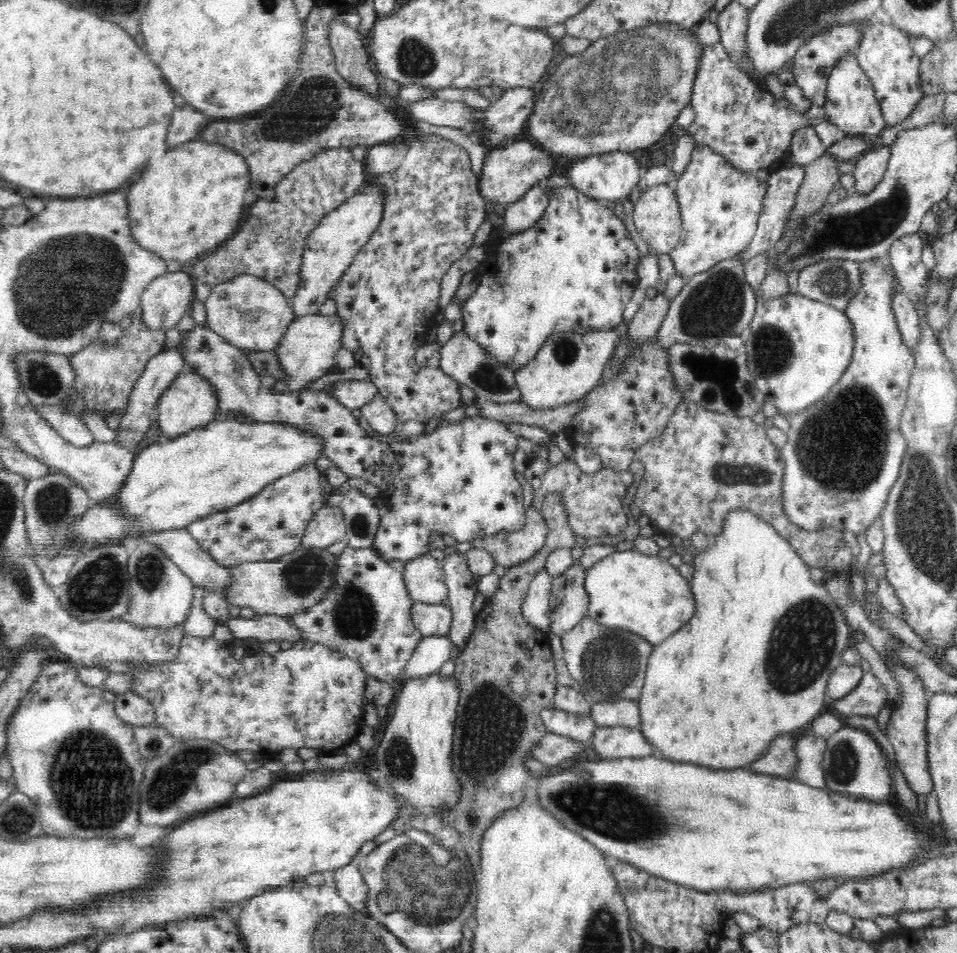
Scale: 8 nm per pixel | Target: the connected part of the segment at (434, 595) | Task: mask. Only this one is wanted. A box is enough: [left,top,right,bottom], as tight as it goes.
[403,556,448,605]

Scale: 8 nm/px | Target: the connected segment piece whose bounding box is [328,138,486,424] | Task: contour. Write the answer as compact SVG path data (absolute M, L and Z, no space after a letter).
M418 140L418 142L412 142L410 146L405 142L386 142L386 144L380 144L371 146L367 149L365 158L363 160L365 165L365 180L363 185L367 185L368 182L380 185L380 190L383 190L384 194L384 212L382 214L382 220L378 228L374 230L372 237L368 239L365 246L362 246L358 250L358 254L354 256L352 264L348 266L348 270L344 271L344 276L340 278L340 282L337 282L329 292L329 298L336 302L336 315L340 319L344 319L343 327L341 328L341 346L346 350L349 350L353 354L353 358L358 364L362 364L362 368L366 368L370 372L370 380L377 387L379 393L385 398L385 401L393 408L393 412L399 418L400 423L406 420L414 420L423 423L427 423L430 418L439 417L454 408L460 407L460 385L454 378L451 378L448 374L445 374L440 368L434 369L434 380L418 380L420 378L420 365L415 361L416 351L426 342L427 338L424 336L418 336L418 334L424 334L426 330L430 329L428 324L429 319L434 319L436 312L439 310L438 301L440 300L440 291L442 287L442 280L446 275L446 272L450 270L452 264L457 262L464 256L469 249L473 248L473 240L476 234L476 230L480 228L480 224L485 219L485 206L486 201L480 194L478 188L478 178L474 176L471 169L471 158L461 146L458 146L455 141L444 140L439 142L436 140L436 146L434 150L427 149L427 142Z

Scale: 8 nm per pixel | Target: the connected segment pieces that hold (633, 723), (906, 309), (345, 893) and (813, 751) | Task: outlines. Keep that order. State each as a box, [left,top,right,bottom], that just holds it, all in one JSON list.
[[591,701,641,729],[892,289,921,350],[328,861,368,913],[795,734,827,789]]

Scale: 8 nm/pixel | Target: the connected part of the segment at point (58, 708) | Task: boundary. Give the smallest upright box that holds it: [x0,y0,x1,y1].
[5,662,147,838]

